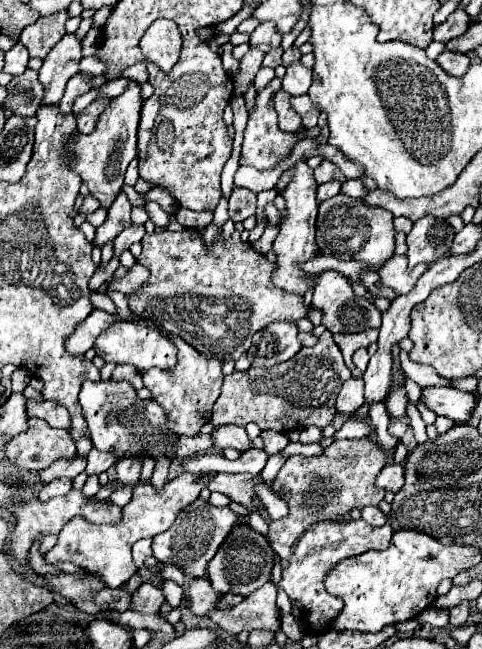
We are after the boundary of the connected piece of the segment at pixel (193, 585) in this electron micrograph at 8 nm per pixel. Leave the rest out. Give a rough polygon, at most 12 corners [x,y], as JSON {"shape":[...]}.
{"shape":[[204,578],[186,586],[190,610],[206,616],[218,610],[222,592]]}

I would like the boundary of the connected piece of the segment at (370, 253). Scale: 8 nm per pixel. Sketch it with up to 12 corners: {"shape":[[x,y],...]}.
{"shape":[[346,194],[320,202],[326,256],[394,256],[392,212]]}

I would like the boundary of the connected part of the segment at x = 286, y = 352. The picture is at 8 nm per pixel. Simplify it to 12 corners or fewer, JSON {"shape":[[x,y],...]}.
{"shape":[[296,322],[254,334],[252,366],[272,368],[302,348]]}

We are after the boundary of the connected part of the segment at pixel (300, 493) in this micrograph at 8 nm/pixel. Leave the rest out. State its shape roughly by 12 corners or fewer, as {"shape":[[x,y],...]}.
{"shape":[[336,440],[290,456],[274,480],[290,514],[270,524],[280,558],[308,526],[378,506],[386,452]]}

